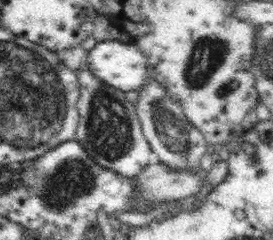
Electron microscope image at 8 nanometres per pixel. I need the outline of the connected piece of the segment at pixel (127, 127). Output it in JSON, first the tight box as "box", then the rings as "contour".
{"box":[75,68,155,177],"contour":[[[88,68],[77,73],[80,97],[77,101],[79,125],[75,139],[102,169],[122,177],[135,177],[155,159],[148,140],[142,132],[135,103],[126,98],[126,92],[96,78]]]}

